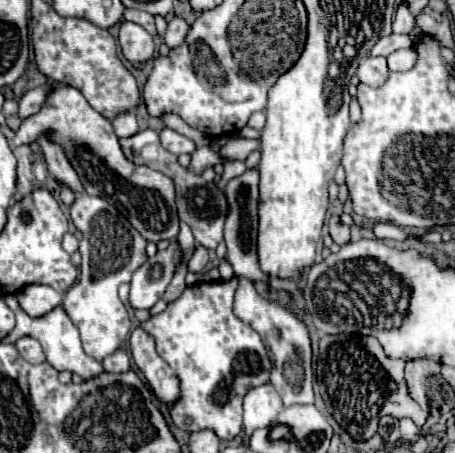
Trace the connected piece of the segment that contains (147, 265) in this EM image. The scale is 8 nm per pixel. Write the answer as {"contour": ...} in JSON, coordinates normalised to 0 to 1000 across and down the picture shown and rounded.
{"contour":[[[380,528],[367,550],[345,554],[341,567],[327,567],[288,611],[288,651],[284,669],[292,682],[327,682],[354,656],[363,634],[385,607],[389,585],[402,572],[393,536]]]}

